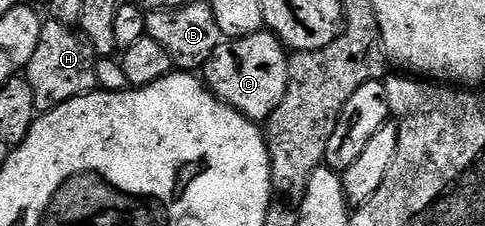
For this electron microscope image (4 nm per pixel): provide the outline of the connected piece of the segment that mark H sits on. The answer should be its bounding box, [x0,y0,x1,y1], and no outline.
[26,19,97,113]

